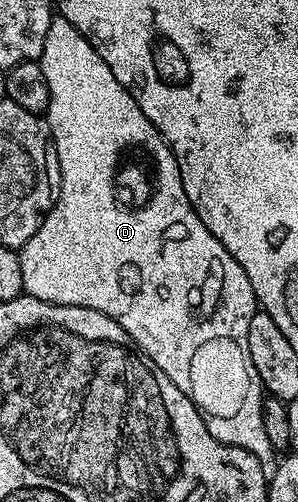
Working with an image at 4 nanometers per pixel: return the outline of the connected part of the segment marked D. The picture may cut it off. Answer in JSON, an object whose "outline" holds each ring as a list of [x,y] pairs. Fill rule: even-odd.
{"outline":[[[58,16],[52,17],[49,24],[49,32],[45,32],[45,48],[43,55],[38,58],[38,64],[45,72],[45,80],[49,84],[49,108],[46,112],[47,127],[51,129],[51,139],[55,141],[57,160],[61,168],[61,188],[59,198],[55,201],[55,207],[45,216],[41,228],[33,232],[33,236],[18,251],[21,260],[21,280],[23,281],[23,294],[29,298],[36,298],[49,304],[58,306],[80,306],[81,308],[93,308],[105,316],[112,318],[135,341],[136,346],[145,355],[189,396],[189,400],[202,414],[205,420],[205,428],[213,432],[217,440],[221,440],[227,446],[245,448],[245,452],[253,452],[261,464],[261,468],[268,474],[274,474],[277,465],[277,451],[269,442],[268,433],[265,432],[265,420],[263,419],[263,401],[265,391],[261,376],[257,376],[257,368],[253,368],[253,360],[249,356],[249,320],[257,313],[257,303],[253,284],[249,284],[249,276],[245,276],[245,268],[225,252],[225,248],[201,224],[197,212],[192,210],[189,200],[185,196],[185,188],[181,184],[181,172],[177,168],[177,160],[173,152],[167,147],[167,142],[159,135],[157,128],[147,119],[145,112],[117,84],[117,76],[109,72],[109,64],[97,56],[93,44],[69,20]]]}

